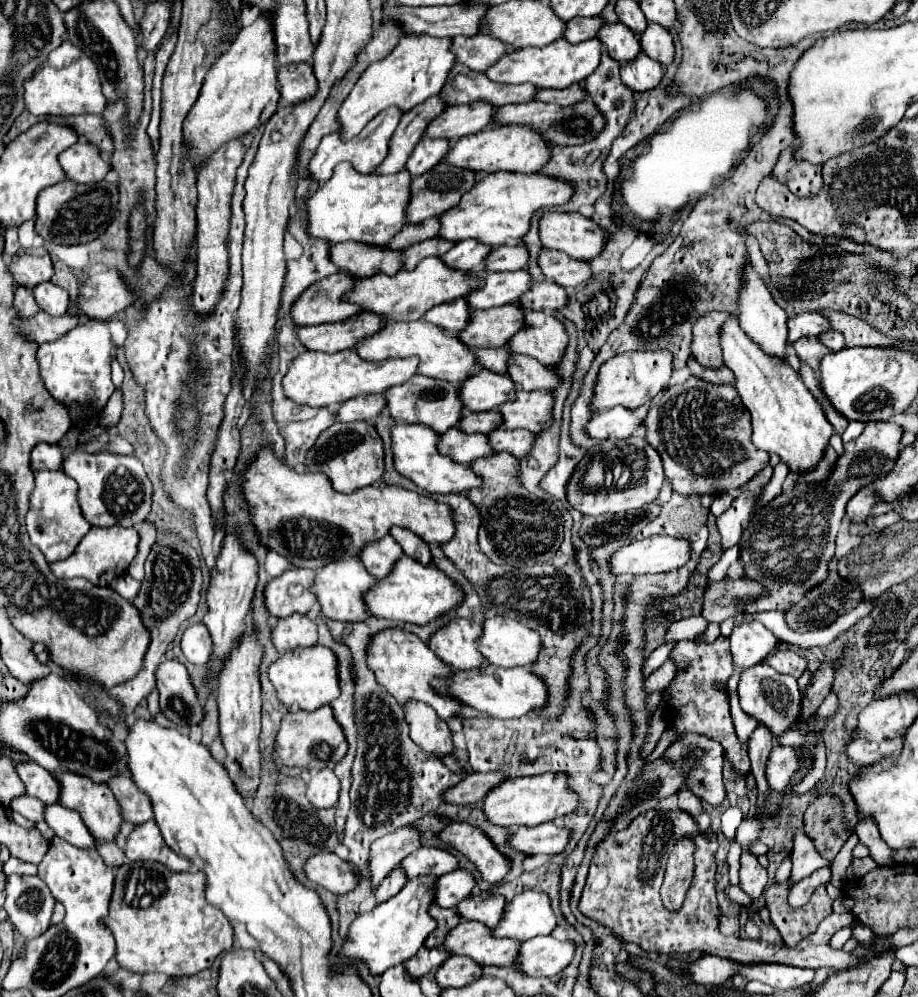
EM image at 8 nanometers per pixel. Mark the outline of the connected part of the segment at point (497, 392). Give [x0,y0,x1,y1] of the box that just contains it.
[461,370,515,412]

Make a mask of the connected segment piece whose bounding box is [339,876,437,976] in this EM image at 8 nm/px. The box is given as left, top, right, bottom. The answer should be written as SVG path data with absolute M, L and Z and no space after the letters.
M421 876L409 880L397 896L383 904L377 904L371 912L359 914L349 926L349 934L345 938L343 948L339 950L339 956L363 962L373 976L379 976L387 968L403 964L405 960L415 956L417 950L423 946L425 938L437 926L427 912L427 908L433 904L433 882L435 876Z

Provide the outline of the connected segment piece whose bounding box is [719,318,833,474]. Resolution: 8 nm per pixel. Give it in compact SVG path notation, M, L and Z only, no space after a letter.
M729 318L719 332L719 344L723 350L725 366L735 374L735 388L741 402L751 414L753 444L765 452L777 452L781 462L789 464L793 474L813 470L823 456L825 446L833 434L833 426L825 418L825 412L817 398L805 388L801 376L789 366L787 360L769 356L755 340L749 340L737 318Z

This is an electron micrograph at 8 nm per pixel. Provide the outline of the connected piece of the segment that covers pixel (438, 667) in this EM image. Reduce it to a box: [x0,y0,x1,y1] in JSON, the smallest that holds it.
[367,628,463,720]

